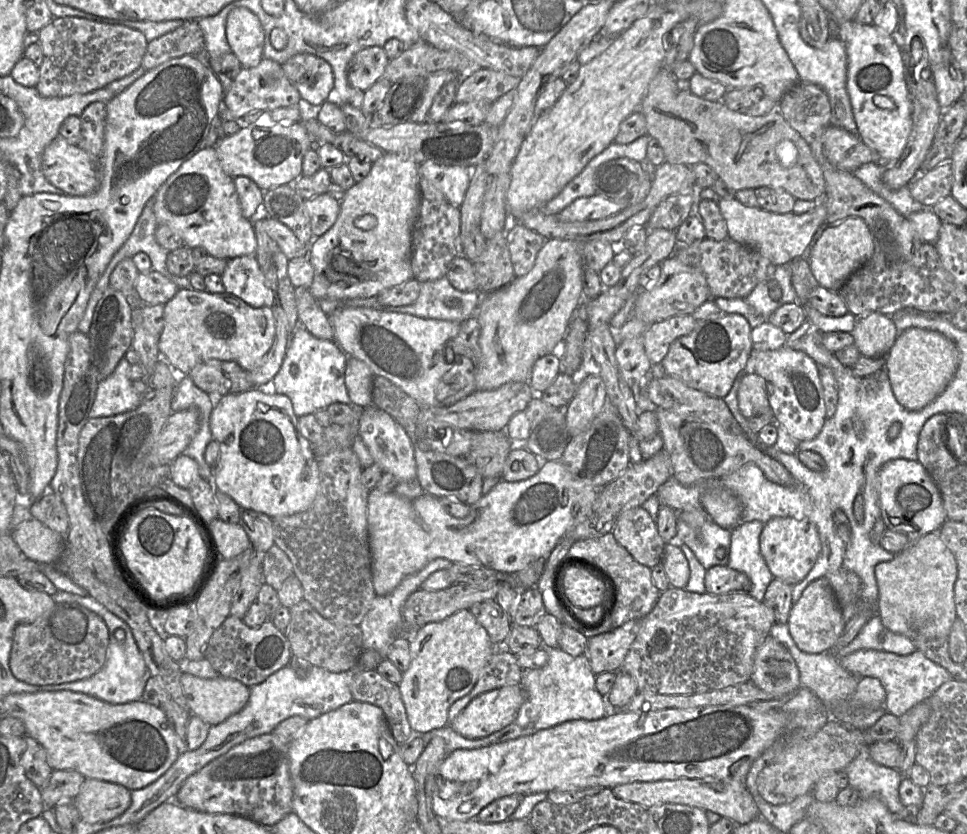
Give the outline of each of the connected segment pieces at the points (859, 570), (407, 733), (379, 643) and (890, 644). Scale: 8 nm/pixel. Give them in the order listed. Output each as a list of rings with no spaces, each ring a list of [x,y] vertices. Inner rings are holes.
[[[856,505],[853,511],[848,508],[847,518],[850,526],[850,540],[846,547],[842,568],[854,572],[861,580],[860,601],[862,604],[876,605],[878,588],[875,579],[875,566],[891,560],[895,554],[883,549],[880,544],[873,543],[869,538],[869,530],[865,527],[864,513],[869,515],[868,508],[860,508],[863,523],[856,519]]]
[[[376,670],[361,671],[352,680],[351,693],[353,700],[373,704],[383,710],[390,731],[399,745],[413,737],[414,731],[410,727],[397,684],[388,681]]]
[[[436,558],[429,562],[420,571],[406,576],[401,583],[388,595],[376,595],[372,601],[369,611],[364,616],[359,627],[363,633],[363,649],[375,650],[381,654],[383,659],[387,658],[388,650],[393,641],[398,637],[408,637],[414,633],[413,627],[409,627],[402,617],[402,609],[407,598],[421,588],[423,582],[435,571],[449,569],[454,563],[445,558]]]
[[[874,614],[853,640],[841,649],[836,649],[834,654],[839,658],[862,649],[908,655],[914,652],[916,647],[907,636],[886,629],[878,614]]]

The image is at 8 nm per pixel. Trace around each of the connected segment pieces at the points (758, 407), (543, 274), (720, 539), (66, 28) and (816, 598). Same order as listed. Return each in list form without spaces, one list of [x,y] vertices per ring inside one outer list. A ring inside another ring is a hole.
[[[746,371],[742,375],[737,391],[737,403],[740,413],[746,419],[761,414],[772,414],[765,381],[753,371]]]
[[[548,239],[543,244],[542,248],[537,254],[533,268],[524,276],[515,277],[508,285],[495,290],[493,292],[482,294],[482,300],[476,311],[476,317],[481,326],[481,333],[479,336],[479,347],[481,350],[481,357],[475,373],[476,391],[490,391],[499,388],[500,386],[509,382],[528,382],[530,374],[535,362],[542,356],[547,354],[556,354],[560,359],[559,349],[564,342],[564,337],[568,331],[568,326],[572,318],[574,310],[582,302],[582,281],[581,271],[584,262],[584,244],[577,241],[566,239]]]
[[[677,514],[675,540],[686,544],[706,570],[716,565],[727,565],[730,537],[731,529],[724,529],[713,520],[708,520],[700,528],[692,528],[679,520]],[[719,547],[725,549],[725,556],[720,559],[715,555]]]
[[[80,17],[54,18],[38,35],[44,58],[35,88],[43,97],[66,97],[105,88],[138,69],[148,46],[145,35],[138,30]]]
[[[825,577],[811,581],[790,609],[787,625],[797,647],[806,653],[828,653],[835,648],[846,619],[837,604],[833,590]]]

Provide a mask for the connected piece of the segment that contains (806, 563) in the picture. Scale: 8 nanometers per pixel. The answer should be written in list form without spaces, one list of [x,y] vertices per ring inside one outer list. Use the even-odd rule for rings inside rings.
[[[774,517],[764,524],[759,537],[759,547],[773,578],[794,585],[813,567],[820,553],[821,543],[816,526],[809,520]]]

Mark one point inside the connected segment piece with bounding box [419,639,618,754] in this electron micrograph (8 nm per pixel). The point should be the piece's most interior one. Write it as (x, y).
(565, 689)

